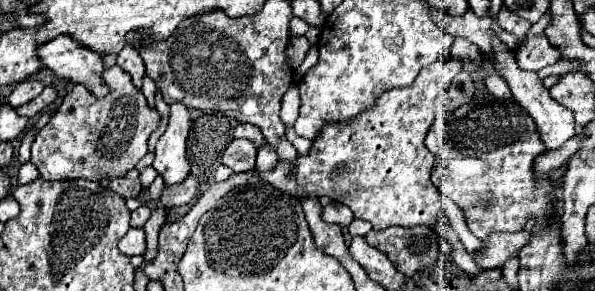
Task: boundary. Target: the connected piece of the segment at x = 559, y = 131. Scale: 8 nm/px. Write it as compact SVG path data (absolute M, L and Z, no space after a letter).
M493 42L493 50L495 50L495 70L507 80L515 100L527 110L527 114L533 118L535 122L535 128L539 132L539 138L543 140L545 148L547 150L559 150L571 136L575 136L575 120L573 120L573 114L571 110L559 106L557 102L551 102L551 96L549 96L549 90L541 84L539 76L535 72L525 72L517 66L515 62L515 52L507 50L507 46L503 46L501 42Z

